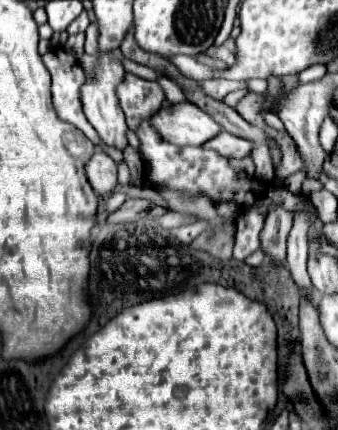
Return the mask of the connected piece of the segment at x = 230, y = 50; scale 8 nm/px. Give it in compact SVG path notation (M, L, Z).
M227 40L221 46L211 46L205 54L217 60L223 60L227 66L231 66L231 62L235 62L235 42Z

